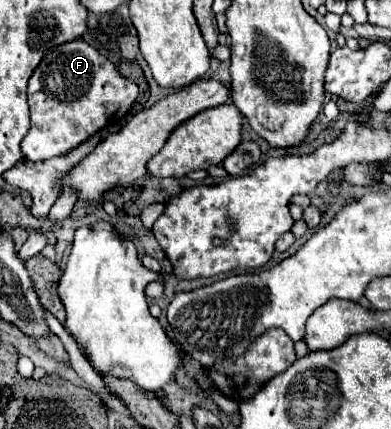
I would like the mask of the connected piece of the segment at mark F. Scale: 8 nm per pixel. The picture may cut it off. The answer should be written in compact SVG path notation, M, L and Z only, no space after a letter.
M83 39L61 45L45 55L29 79L31 129L21 141L23 157L29 161L47 161L65 155L105 125L125 117L135 99L137 85L121 77L115 65L99 55L95 47Z

